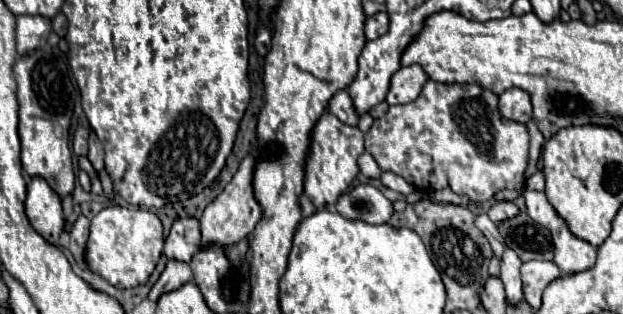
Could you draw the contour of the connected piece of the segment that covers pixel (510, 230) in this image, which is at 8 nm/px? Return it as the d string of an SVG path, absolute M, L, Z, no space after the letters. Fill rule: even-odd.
M523 211L507 221L501 221L499 233L521 261L553 259L551 233L541 225L535 225Z

